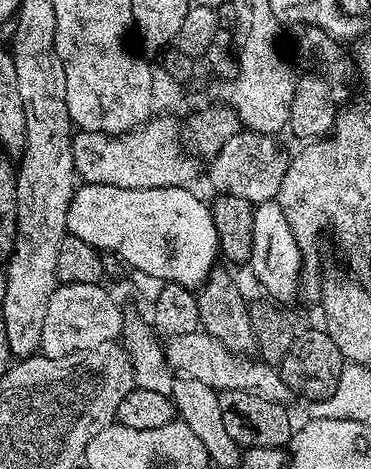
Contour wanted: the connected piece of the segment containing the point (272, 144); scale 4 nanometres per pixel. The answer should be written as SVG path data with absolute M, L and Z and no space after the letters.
M241 129L219 149L208 166L208 176L217 193L239 196L253 205L271 202L281 187L288 167L289 153L276 142L273 135L255 134L253 130Z

